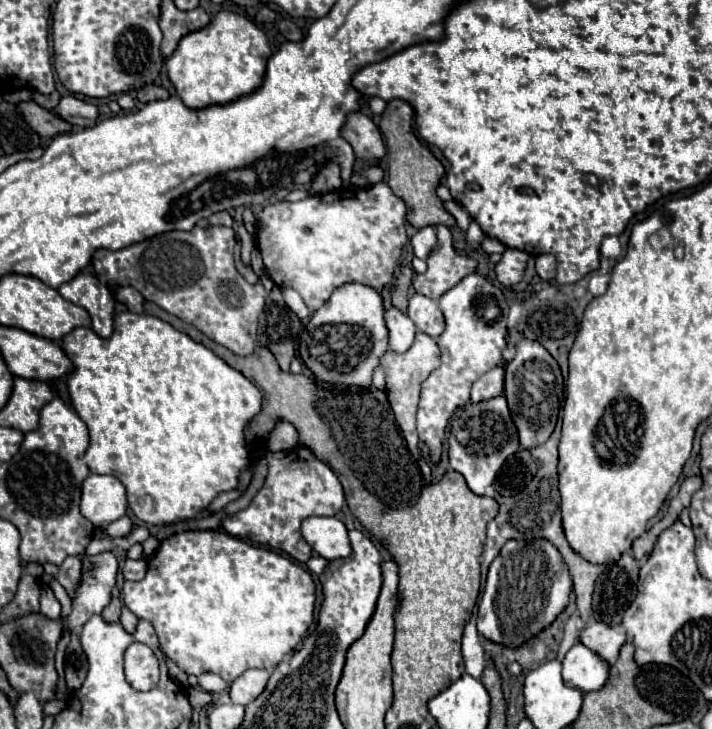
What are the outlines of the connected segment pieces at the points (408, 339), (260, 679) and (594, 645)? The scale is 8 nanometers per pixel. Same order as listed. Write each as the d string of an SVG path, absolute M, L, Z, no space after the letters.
M394 306L390 310L386 310L384 320L386 320L388 332L390 332L390 350L406 352L414 344L414 336L416 336L414 322L408 318L408 314L400 312Z
M246 670L230 686L232 702L240 704L240 706L246 706L246 704L254 702L264 692L268 678L270 678L268 670Z
M592 622L580 632L580 644L584 644L588 650L592 650L610 666L616 662L620 646L624 642L626 642L626 632L622 626L614 628L602 622Z

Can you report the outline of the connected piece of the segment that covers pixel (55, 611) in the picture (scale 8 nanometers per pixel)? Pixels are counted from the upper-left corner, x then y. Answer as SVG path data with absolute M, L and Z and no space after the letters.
M42 588L42 600L40 600L40 612L50 618L58 620L60 618L60 602L54 598L50 588Z

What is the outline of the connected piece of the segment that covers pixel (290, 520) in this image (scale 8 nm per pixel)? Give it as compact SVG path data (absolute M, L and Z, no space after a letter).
M296 446L280 454L260 454L266 456L270 464L264 486L250 502L250 508L236 512L234 516L226 516L222 520L222 528L246 542L266 544L298 562L306 562L312 556L312 548L302 538L300 524L308 516L334 516L344 504L342 484L338 476L324 462L316 460L306 446Z

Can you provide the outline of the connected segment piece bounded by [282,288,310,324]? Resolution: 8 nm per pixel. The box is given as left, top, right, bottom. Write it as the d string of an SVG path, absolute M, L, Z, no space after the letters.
M286 288L284 292L284 300L286 300L286 304L288 304L288 308L306 324L308 322L308 318L310 318L310 310L306 308L306 304L304 304L304 300L302 300L302 296L298 294L298 292L294 292L292 288Z

